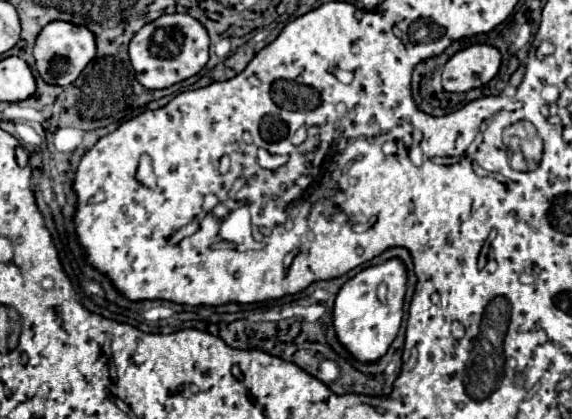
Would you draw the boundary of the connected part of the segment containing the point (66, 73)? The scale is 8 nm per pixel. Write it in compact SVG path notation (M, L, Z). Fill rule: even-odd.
M53 21L53 23L45 25L41 29L41 33L37 35L33 57L37 63L37 71L45 83L57 85L57 87L67 87L81 75L81 71L95 57L93 33L81 25L71 25L65 21Z

